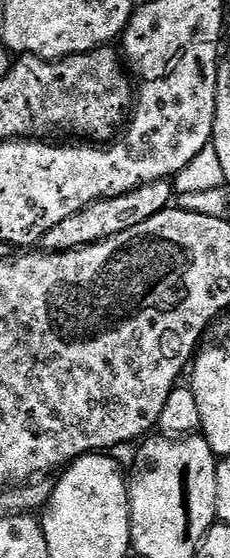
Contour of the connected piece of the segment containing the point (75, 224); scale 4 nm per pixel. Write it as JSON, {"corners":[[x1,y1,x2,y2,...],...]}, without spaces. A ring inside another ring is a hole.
{"corners":[[166,181,149,183,111,199,98,199,84,209,80,209,80,213,72,213,72,217,64,217,60,225,48,229,40,244,41,250,46,253,74,251,78,247,99,243,116,233,124,233,124,229,132,229,132,225,141,225,143,221,148,221,148,217,156,217,156,213,167,210,171,203,172,187]]}

